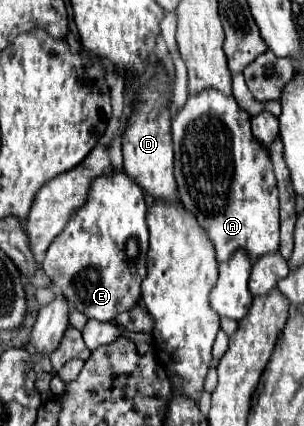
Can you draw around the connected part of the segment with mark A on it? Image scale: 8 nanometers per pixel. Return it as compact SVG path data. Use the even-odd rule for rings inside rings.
M217 90L189 96L187 104L177 112L171 124L175 146L175 180L179 202L191 212L215 246L217 262L227 262L237 250L245 250L249 258L273 254L279 250L279 202L277 184L269 154L255 146L249 126L249 114L239 108L235 98L227 98Z

